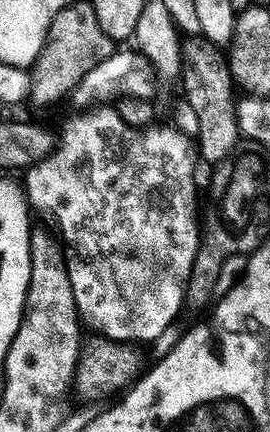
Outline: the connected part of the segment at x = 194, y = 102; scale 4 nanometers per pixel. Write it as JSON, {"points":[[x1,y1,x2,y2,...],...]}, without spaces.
{"points":[[204,37,185,39,182,40,181,50,186,70,182,72,181,83,187,86,185,98,197,113,197,147,203,161,219,165,241,139,236,119,237,91,231,78,231,65,220,44]]}

